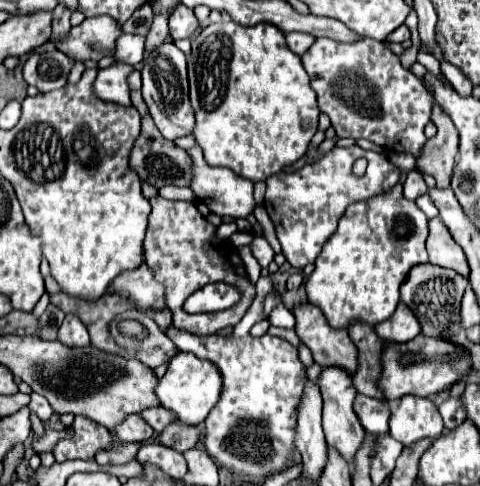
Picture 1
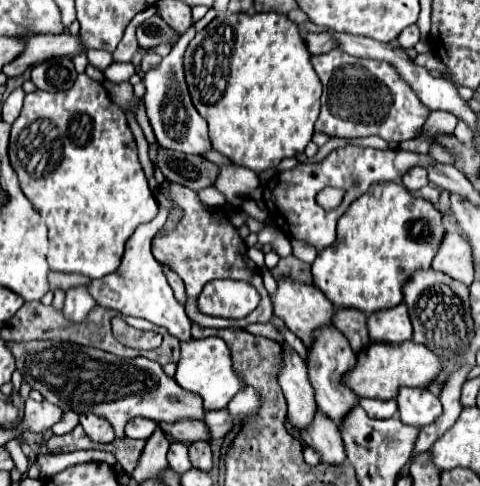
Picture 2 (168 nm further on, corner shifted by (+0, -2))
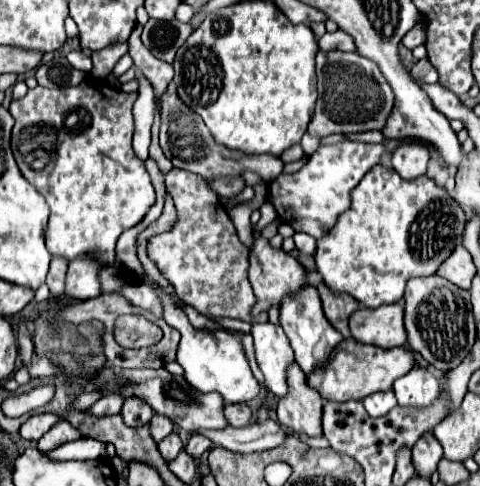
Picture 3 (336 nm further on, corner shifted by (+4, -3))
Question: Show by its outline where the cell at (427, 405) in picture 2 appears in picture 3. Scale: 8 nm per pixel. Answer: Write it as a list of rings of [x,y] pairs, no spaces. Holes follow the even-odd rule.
[[[418,365],[408,375],[396,379],[392,389],[402,407],[428,407],[440,393],[438,379]]]

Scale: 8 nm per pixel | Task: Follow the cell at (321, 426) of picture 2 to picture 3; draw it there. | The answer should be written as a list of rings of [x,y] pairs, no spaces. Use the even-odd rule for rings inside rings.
[[[288,367],[288,395],[278,399],[278,423],[288,431],[320,437],[322,435],[324,399],[306,385],[306,375],[300,367]]]

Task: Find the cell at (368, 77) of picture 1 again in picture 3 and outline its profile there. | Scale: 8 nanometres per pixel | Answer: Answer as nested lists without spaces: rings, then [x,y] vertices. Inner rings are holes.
[[[318,51],[316,75],[318,75],[318,99],[308,125],[310,133],[326,137],[332,133],[370,131],[384,127],[394,105],[394,93],[380,75],[380,69],[374,61],[358,55],[356,51],[354,53]]]

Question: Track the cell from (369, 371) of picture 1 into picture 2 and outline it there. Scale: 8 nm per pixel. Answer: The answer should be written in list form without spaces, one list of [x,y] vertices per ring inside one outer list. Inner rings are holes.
[[[336,310],[334,326],[348,338],[352,350],[358,354],[364,346],[370,344],[366,314],[360,310]]]

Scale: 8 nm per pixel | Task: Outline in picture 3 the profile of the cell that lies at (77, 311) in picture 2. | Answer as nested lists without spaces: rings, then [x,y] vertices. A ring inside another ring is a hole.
[[[72,259],[72,263],[68,265],[68,275],[66,275],[66,293],[74,299],[92,299],[96,295],[100,295],[100,271],[104,267],[96,267],[96,263],[92,263],[92,259]]]

